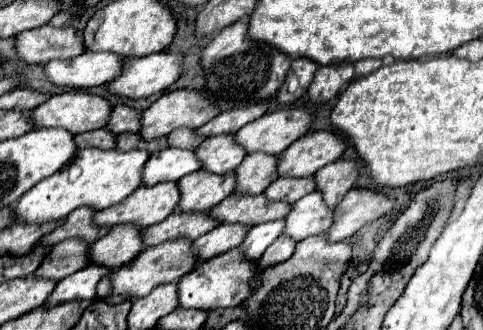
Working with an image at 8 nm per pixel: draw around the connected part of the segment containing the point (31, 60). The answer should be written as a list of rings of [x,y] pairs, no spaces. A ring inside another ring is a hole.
[[[40,26],[16,36],[16,56],[26,64],[46,64],[50,60],[72,60],[84,52],[74,28]]]

